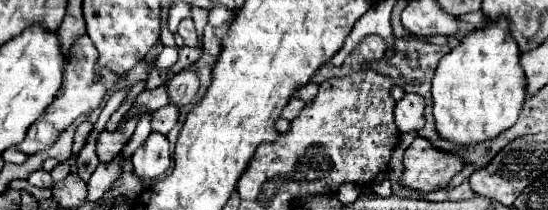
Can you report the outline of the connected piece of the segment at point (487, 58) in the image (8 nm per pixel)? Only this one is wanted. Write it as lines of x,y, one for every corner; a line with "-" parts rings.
500,18
498,22
486,22
484,30
474,30
468,36
464,36
462,44
440,60
434,72
430,94
432,94
432,114
436,122
436,132
444,140
472,146
494,140
498,138
500,132
512,128
526,100
526,78
520,68
520,50
508,32
508,22
504,18

